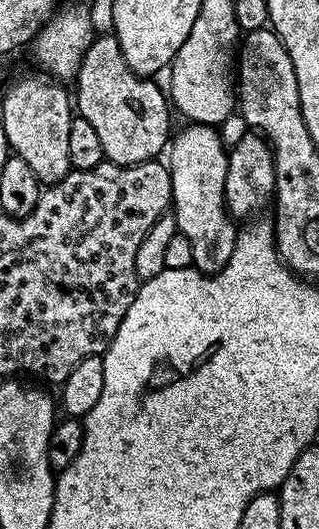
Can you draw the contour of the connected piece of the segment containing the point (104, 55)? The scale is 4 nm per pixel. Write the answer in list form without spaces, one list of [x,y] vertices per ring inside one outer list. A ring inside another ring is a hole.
[[[107,32],[104,38],[96,37],[91,47],[83,54],[81,68],[73,85],[73,102],[77,107],[78,117],[89,120],[93,124],[97,136],[101,140],[101,148],[106,161],[116,162],[119,166],[136,166],[142,162],[150,162],[160,157],[159,153],[166,151],[169,139],[172,137],[171,114],[168,95],[161,87],[147,76],[134,74],[125,64],[125,56],[121,56],[121,48],[117,44],[114,33]]]

